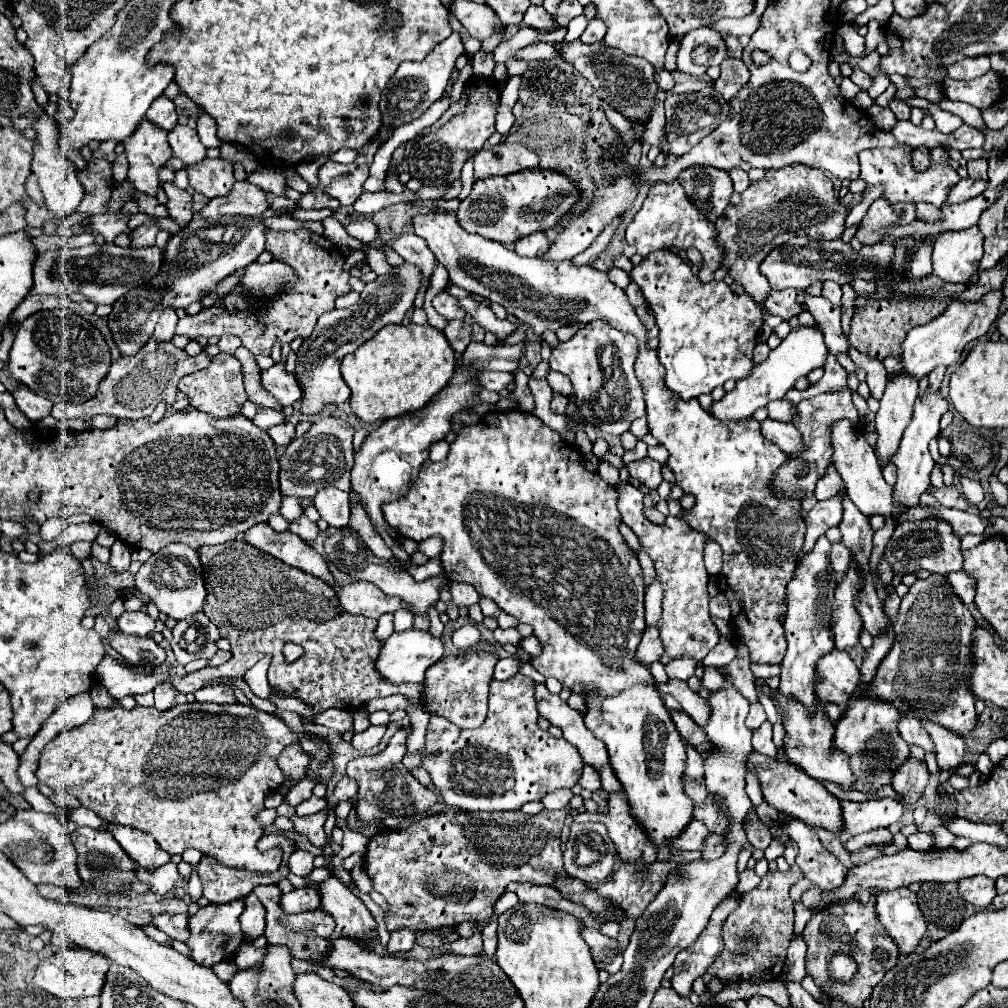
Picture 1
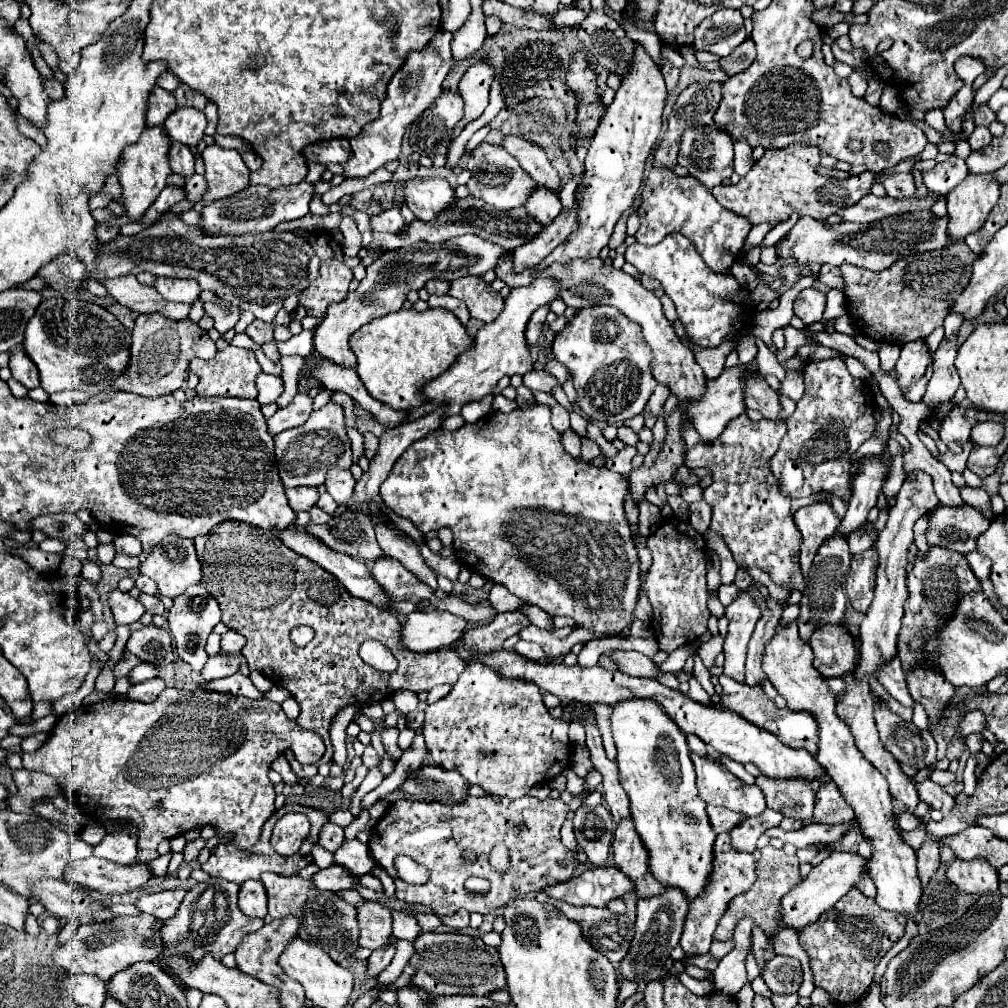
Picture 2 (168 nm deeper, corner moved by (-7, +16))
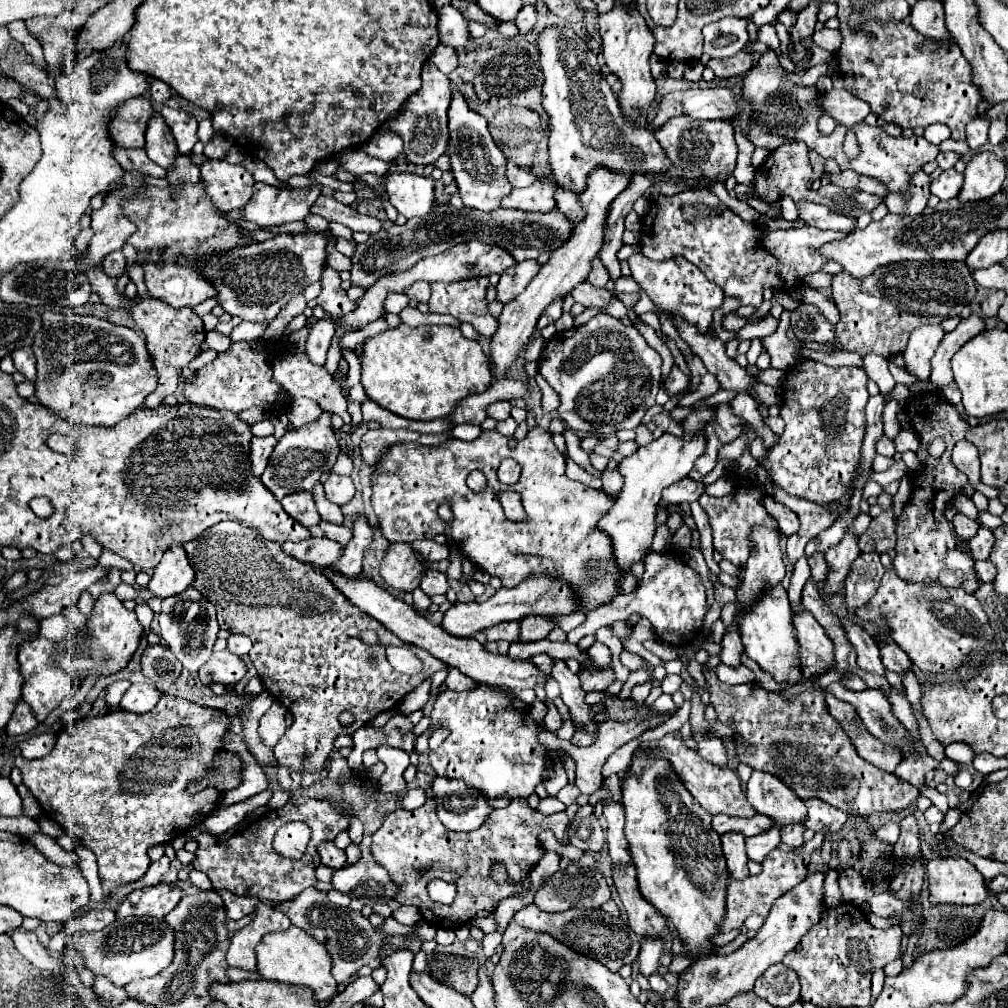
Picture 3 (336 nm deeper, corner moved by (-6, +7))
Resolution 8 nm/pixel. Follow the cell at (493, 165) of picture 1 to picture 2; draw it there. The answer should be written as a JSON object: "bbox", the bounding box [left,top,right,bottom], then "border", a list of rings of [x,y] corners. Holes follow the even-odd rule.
{"bbox":[500,134,560,190],"border":[[[508,134],[504,136],[504,140],[500,142],[500,148],[504,148],[510,156],[514,156],[520,166],[532,174],[532,178],[540,184],[540,186],[546,186],[550,190],[556,190],[558,184],[560,184],[560,178],[558,178],[558,172],[554,170],[554,166],[550,164],[546,152],[542,146],[522,138],[522,136],[514,136],[514,134]]]}

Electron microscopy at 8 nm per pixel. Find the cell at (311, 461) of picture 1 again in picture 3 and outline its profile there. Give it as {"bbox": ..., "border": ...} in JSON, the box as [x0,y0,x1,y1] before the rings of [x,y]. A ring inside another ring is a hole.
{"bbox":[261,411,339,499],"border":[[[325,411],[317,421],[309,423],[301,429],[293,429],[277,441],[275,449],[271,451],[267,469],[261,475],[261,483],[277,499],[283,499],[285,495],[295,493],[295,491],[311,491],[313,485],[321,479],[321,475],[331,471],[331,467],[337,461],[337,453],[339,453],[339,445],[337,445],[337,439],[333,435],[331,413]]]}

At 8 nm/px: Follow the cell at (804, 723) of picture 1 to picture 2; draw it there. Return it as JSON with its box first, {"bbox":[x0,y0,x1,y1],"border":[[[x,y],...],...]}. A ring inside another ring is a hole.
{"bbox":[762,622,922,918],"border":[[[792,622],[788,628],[776,628],[774,638],[766,644],[762,668],[768,680],[774,684],[778,694],[788,702],[790,710],[804,710],[812,714],[818,722],[820,738],[818,738],[818,752],[816,762],[828,772],[832,782],[840,788],[846,802],[854,808],[856,820],[864,832],[872,840],[872,858],[870,858],[870,878],[878,888],[876,904],[884,910],[896,910],[902,916],[914,918],[918,914],[920,898],[922,898],[922,884],[918,878],[916,868],[916,852],[902,840],[894,824],[894,810],[892,810],[892,796],[888,792],[888,784],[864,756],[856,748],[852,740],[852,732],[840,716],[836,716],[836,694],[824,682],[824,676],[812,664],[812,648],[802,642],[798,636],[798,628]],[[880,848],[884,848],[884,860],[880,862]]]}

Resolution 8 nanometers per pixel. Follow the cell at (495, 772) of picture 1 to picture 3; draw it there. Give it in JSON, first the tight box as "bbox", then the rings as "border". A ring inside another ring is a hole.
{"bbox":[429,687,548,799],"border":[[[439,687],[435,709],[431,713],[431,721],[443,723],[451,735],[429,753],[429,761],[439,777],[447,779],[463,779],[467,785],[479,789],[485,797],[495,799],[501,795],[507,795],[511,799],[515,797],[529,797],[535,793],[535,785],[541,783],[541,775],[545,769],[545,745],[537,741],[537,735],[541,729],[541,723],[548,712],[547,706],[535,699],[530,705],[530,716],[527,715],[527,705],[513,697],[511,693],[493,693],[487,687],[479,687],[475,691],[451,691]]]}

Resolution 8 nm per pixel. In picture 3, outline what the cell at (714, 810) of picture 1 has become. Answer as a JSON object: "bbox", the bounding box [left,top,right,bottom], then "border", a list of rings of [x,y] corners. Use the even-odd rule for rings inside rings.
{"bbox":[639,733,755,817],"border":[[[667,733],[659,741],[639,743],[639,751],[645,751],[649,757],[663,757],[663,759],[671,761],[671,767],[675,769],[677,777],[683,779],[685,789],[711,815],[717,815],[717,813],[731,815],[731,817],[751,817],[751,815],[755,815],[755,809],[749,805],[749,801],[747,801],[747,797],[741,789],[741,781],[739,781],[737,773],[731,771],[729,767],[717,767],[717,765],[705,761],[703,757],[699,757],[693,749],[687,749],[681,741],[681,733]]]}

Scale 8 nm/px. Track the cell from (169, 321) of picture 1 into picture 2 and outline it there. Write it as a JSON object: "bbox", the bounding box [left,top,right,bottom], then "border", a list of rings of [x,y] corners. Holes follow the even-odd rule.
{"bbox":[154,278,200,304],"border":[[[158,278],[154,288],[164,296],[164,300],[174,300],[174,302],[188,302],[192,304],[198,294],[200,286],[196,280],[180,280],[180,278]]]}

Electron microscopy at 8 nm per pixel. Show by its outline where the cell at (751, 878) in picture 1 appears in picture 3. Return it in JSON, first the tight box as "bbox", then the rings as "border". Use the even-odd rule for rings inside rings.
{"bbox":[747,827,781,863],"border":[[[779,827],[769,829],[767,833],[761,833],[755,837],[747,837],[747,855],[749,855],[749,859],[762,863],[767,857],[767,853],[771,853],[779,843],[781,843]]]}

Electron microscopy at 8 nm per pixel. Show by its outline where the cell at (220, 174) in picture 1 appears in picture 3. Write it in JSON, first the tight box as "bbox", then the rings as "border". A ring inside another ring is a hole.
{"bbox":[201,161,255,211],"border":[[[207,161],[201,165],[201,179],[205,183],[207,197],[221,211],[237,211],[253,195],[255,179],[243,165],[231,165],[227,161]]]}

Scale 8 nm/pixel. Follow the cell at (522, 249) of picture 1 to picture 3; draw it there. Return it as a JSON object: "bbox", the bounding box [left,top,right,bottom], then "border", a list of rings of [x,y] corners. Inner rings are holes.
{"bbox":[501,175,555,211],"border":[[[541,175],[535,185],[527,189],[513,189],[507,197],[503,197],[501,207],[513,207],[513,209],[523,209],[523,211],[551,211],[555,209],[555,199],[553,199],[553,185],[551,181]]]}

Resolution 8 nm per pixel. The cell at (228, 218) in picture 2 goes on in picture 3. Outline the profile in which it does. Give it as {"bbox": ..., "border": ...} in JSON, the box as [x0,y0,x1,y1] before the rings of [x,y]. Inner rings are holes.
{"bbox":[241,183,321,227],"border":[[[255,183],[255,193],[241,213],[259,227],[303,221],[319,195],[321,191],[315,185],[305,189],[277,189],[265,183]]]}

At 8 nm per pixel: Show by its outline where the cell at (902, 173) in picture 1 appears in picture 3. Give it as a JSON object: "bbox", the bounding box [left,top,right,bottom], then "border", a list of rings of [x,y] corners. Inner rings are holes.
{"bbox":[931,169,963,201],"border":[[[947,169],[937,179],[933,179],[931,193],[937,195],[941,201],[947,201],[947,199],[957,197],[961,187],[963,187],[963,175],[957,173],[955,169]]]}

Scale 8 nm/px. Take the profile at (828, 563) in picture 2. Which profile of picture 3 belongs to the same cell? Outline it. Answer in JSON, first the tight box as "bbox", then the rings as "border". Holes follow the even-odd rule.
{"bbox":[809,553,827,581],"border":[[[813,553],[809,557],[809,567],[811,567],[811,577],[817,581],[823,581],[827,577],[827,563],[821,553]]]}

